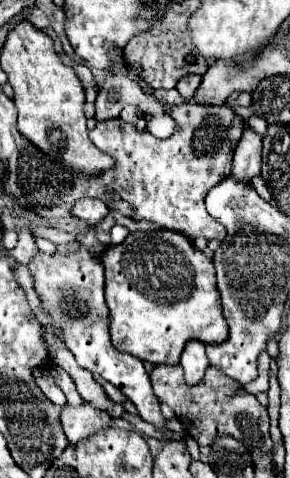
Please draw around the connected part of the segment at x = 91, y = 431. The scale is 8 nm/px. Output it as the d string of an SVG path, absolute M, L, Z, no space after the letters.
M65 405L63 419L65 419L63 431L65 431L71 445L77 445L79 441L85 441L91 435L95 435L97 431L107 429L111 425L109 415L105 415L103 411L97 411L89 405L83 405L83 407Z

